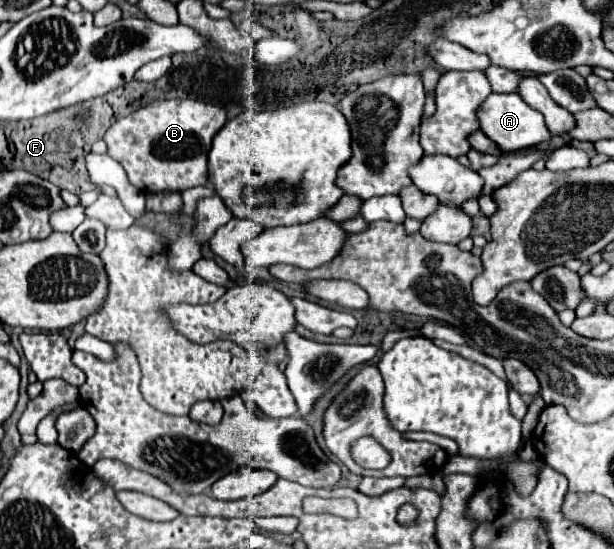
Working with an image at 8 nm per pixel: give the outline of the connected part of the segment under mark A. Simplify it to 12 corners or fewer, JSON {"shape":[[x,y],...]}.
{"shape":[[491,93],[477,119],[503,153],[551,137],[519,93]]}

